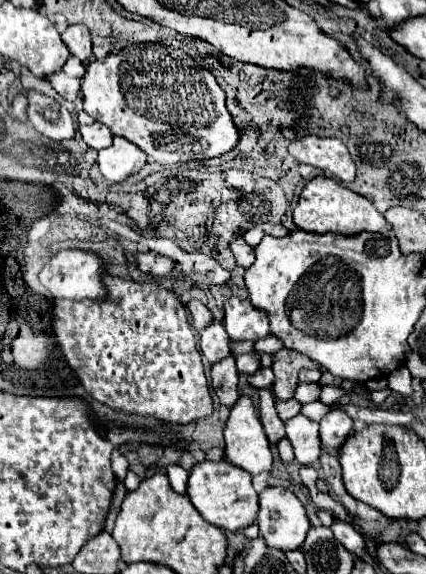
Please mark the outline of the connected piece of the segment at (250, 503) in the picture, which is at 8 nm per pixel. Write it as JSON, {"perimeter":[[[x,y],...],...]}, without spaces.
{"perimeter":[[[199,462],[189,474],[187,496],[199,514],[221,530],[243,530],[255,522],[259,512],[259,498],[251,484],[251,474],[229,462]]]}

